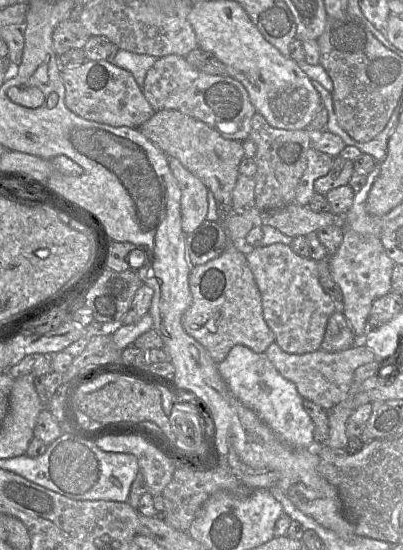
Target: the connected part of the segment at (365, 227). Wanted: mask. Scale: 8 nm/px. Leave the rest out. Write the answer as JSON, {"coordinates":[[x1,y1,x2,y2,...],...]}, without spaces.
{"coordinates":[[380,164,367,174,365,185,355,193,350,210,346,213,346,227,360,234,371,234,379,237,387,225,386,218,371,216,366,211,366,200,371,187,380,173]]}

